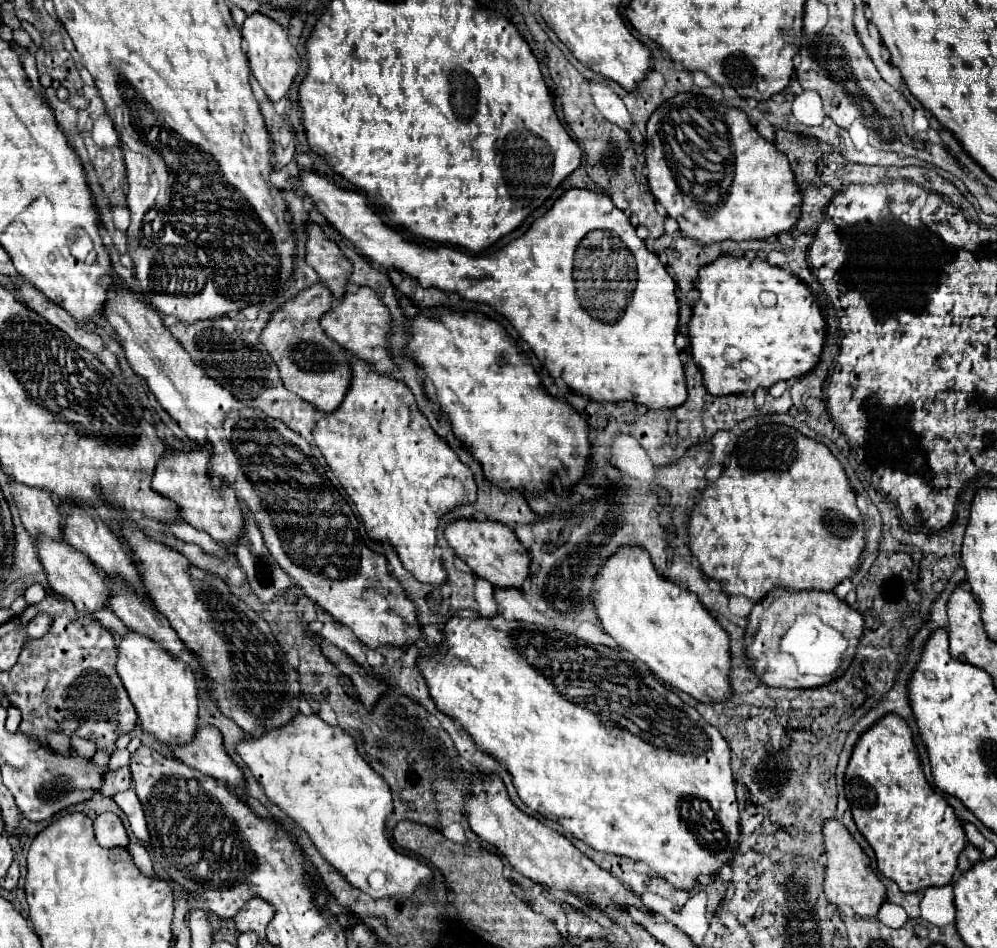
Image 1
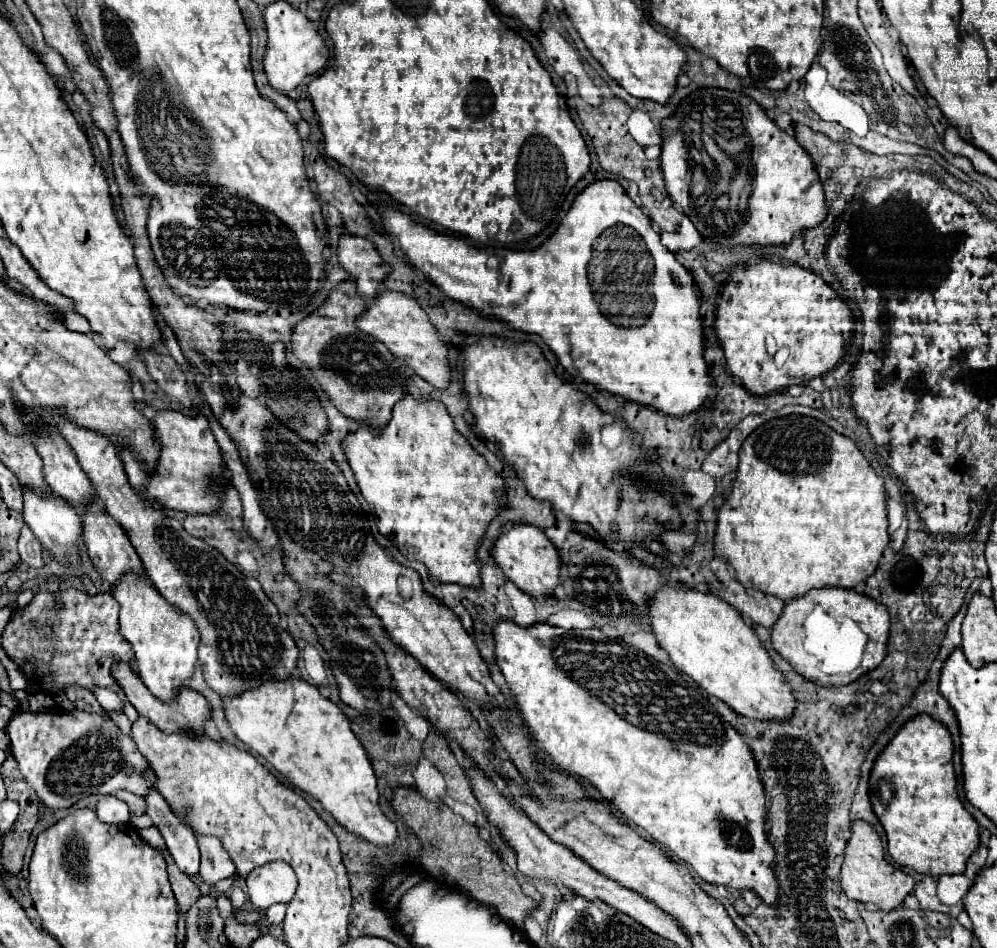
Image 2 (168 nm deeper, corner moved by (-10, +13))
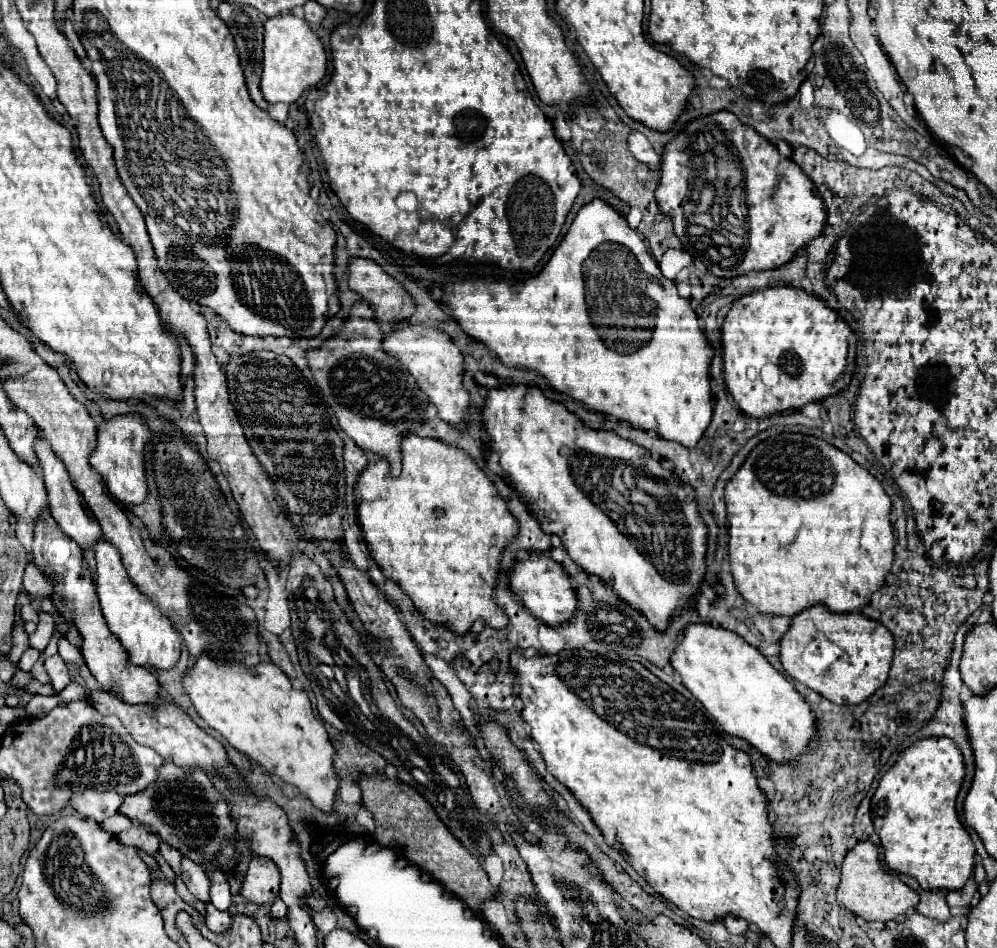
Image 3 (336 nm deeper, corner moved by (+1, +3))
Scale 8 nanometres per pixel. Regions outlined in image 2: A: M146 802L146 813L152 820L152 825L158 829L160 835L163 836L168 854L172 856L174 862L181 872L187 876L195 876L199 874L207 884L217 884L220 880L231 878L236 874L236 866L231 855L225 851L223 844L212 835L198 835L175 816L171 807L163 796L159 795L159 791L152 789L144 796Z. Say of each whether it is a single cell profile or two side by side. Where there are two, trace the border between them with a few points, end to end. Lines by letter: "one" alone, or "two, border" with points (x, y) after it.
A: two, border (194, 833), (193, 835), (199, 848), (198, 873)

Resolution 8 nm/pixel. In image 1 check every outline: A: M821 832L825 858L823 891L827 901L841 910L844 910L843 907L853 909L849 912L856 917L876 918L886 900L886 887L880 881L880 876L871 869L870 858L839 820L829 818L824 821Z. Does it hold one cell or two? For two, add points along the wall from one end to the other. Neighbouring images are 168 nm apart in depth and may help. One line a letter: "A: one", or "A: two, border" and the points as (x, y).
A: one

